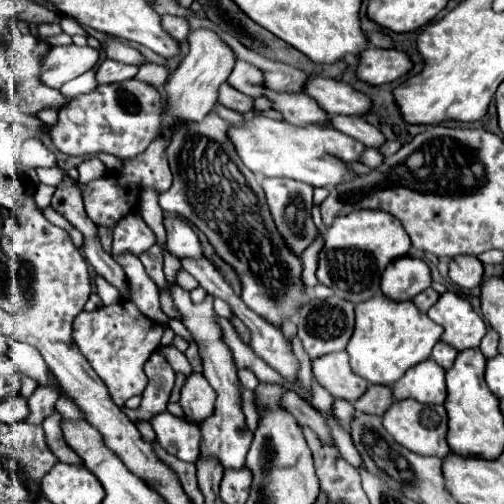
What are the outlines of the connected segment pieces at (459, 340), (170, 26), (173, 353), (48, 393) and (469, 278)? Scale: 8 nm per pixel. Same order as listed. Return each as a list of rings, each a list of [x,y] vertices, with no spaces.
[[[454,292],[442,294],[428,310],[428,316],[444,328],[442,342],[450,344],[458,352],[480,346],[480,340],[486,334],[484,320],[472,310],[466,298],[460,298]]]
[[[162,16],[164,30],[178,42],[184,42],[188,36],[188,22],[178,16]]]
[[[168,348],[168,350],[166,350],[166,358],[168,358],[170,366],[172,366],[176,372],[182,372],[184,376],[190,376],[190,374],[192,374],[192,366],[190,366],[190,362],[186,360],[186,356],[184,356],[180,350]]]
[[[36,388],[36,392],[28,398],[30,414],[28,414],[26,422],[28,424],[42,424],[42,420],[54,412],[56,398],[58,398],[56,388]]]
[[[456,256],[450,262],[450,280],[454,284],[458,284],[460,288],[476,288],[482,284],[482,276],[484,276],[484,266],[476,256]]]

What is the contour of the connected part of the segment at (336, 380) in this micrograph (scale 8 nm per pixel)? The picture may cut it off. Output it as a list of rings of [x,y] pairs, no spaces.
[[[334,352],[320,356],[312,362],[314,378],[334,396],[348,402],[356,402],[368,388],[368,380],[356,376],[348,364],[348,354]]]

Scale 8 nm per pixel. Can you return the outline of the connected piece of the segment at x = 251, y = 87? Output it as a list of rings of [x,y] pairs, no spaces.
[[[238,60],[232,68],[232,76],[228,78],[228,82],[246,96],[252,96],[252,98],[262,96],[262,88],[264,88],[262,72],[248,62]]]

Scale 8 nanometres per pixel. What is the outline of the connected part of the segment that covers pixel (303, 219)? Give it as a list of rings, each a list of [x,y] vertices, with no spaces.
[[[264,178],[262,188],[266,192],[266,200],[274,218],[274,224],[280,232],[280,236],[284,236],[284,242],[288,244],[288,248],[292,248],[292,252],[296,252],[296,256],[300,258],[302,252],[314,242],[314,238],[318,236],[318,228],[312,222],[310,210],[312,210],[312,186],[304,184],[304,182],[296,182],[296,180],[286,180],[286,178]]]

